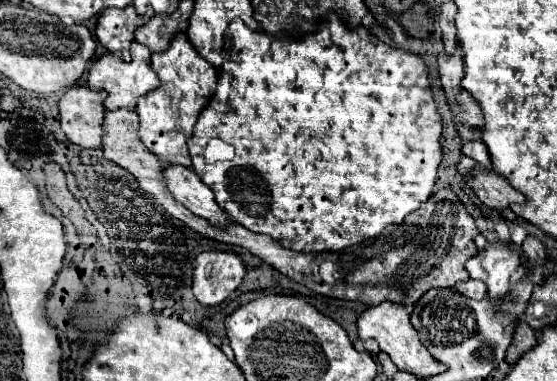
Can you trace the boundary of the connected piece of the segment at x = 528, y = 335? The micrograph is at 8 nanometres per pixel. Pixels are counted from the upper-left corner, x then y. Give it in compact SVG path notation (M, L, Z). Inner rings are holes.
M519 323L517 329L515 329L515 335L513 335L513 343L511 343L511 347L507 349L505 361L507 361L509 365L515 365L515 363L519 361L519 357L521 357L523 353L527 353L529 349L533 349L535 345L537 345L537 333L535 333L529 325Z

